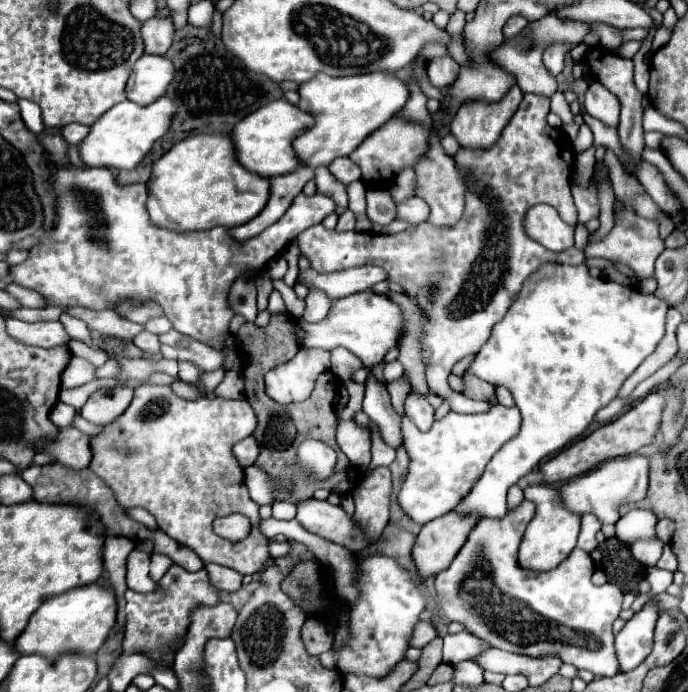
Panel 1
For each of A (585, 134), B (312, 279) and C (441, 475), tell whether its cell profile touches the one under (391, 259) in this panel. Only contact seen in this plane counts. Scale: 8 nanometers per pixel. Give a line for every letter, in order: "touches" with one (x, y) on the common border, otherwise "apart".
A: touches (573, 148)
B: touches (351, 267)
C: touches (470, 413)

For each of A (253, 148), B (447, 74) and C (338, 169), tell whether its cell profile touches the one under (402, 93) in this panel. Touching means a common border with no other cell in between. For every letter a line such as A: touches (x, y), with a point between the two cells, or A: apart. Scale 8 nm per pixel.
A: touches (302, 133)
B: apart
C: touches (337, 158)

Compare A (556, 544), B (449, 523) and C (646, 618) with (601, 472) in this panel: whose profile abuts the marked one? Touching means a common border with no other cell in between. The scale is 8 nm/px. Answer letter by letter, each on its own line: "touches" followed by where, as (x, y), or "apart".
A: touches (565, 506)
B: apart
C: apart

